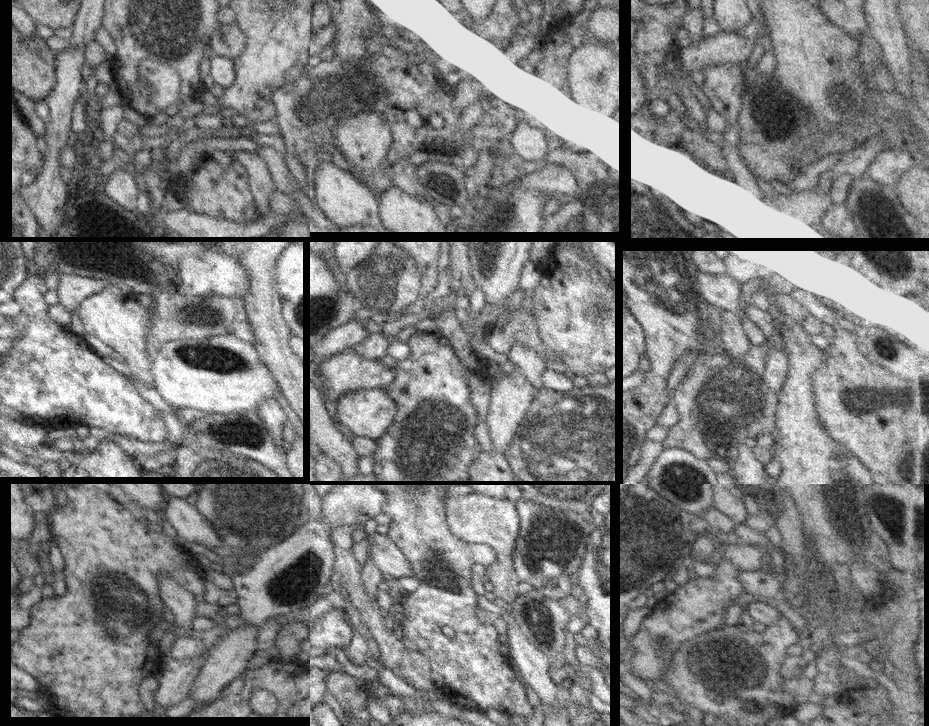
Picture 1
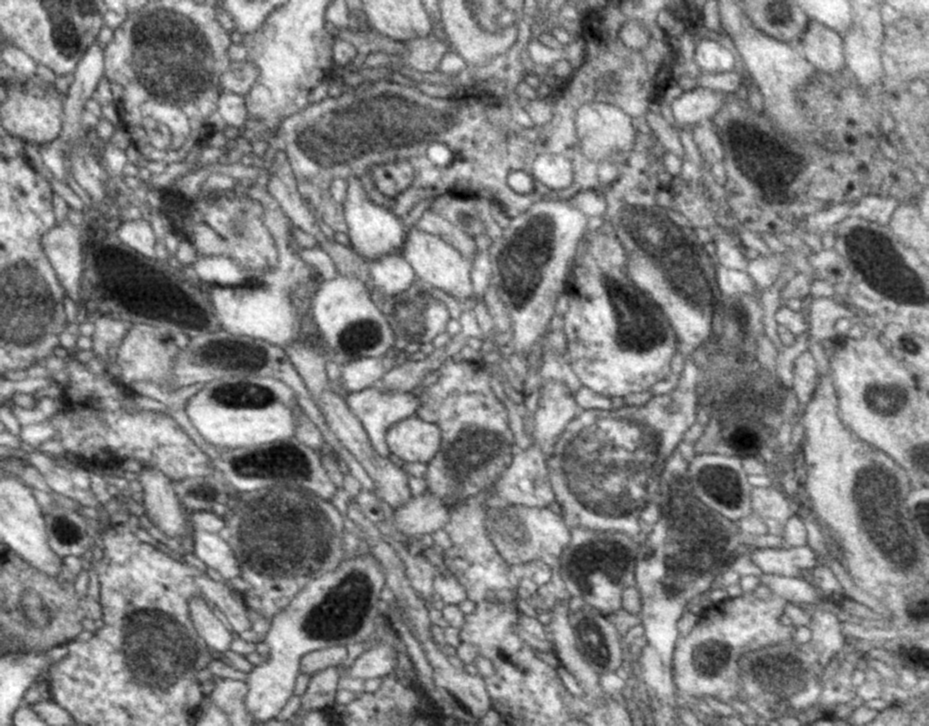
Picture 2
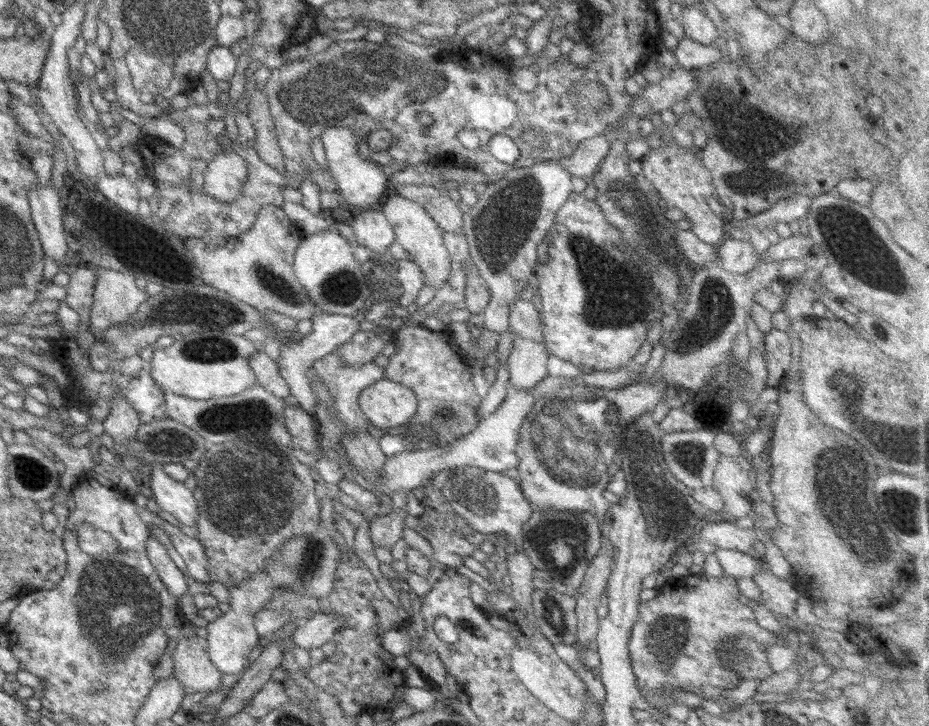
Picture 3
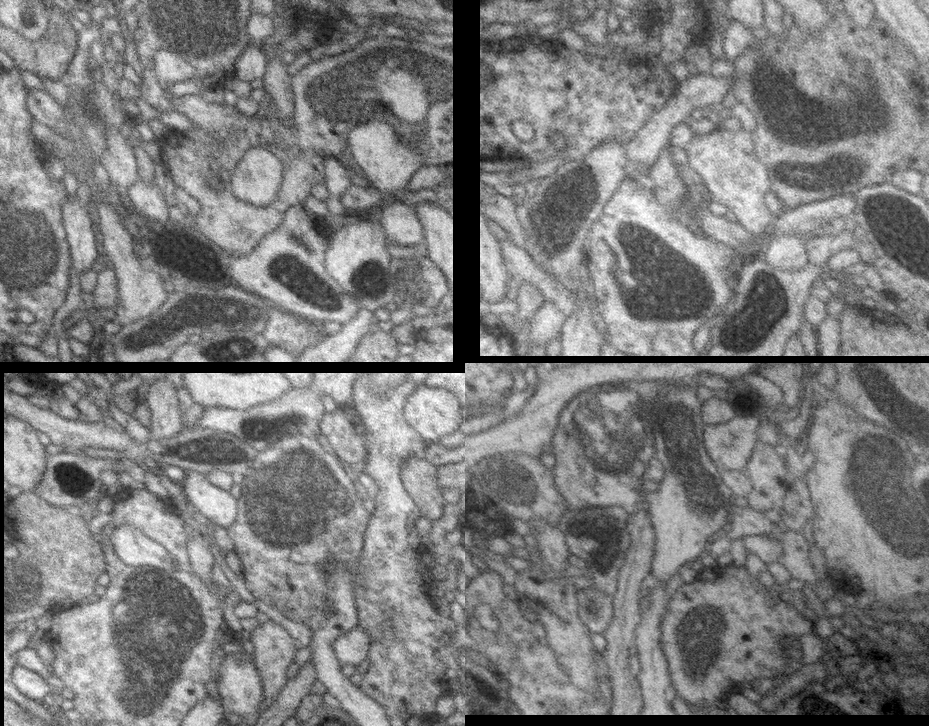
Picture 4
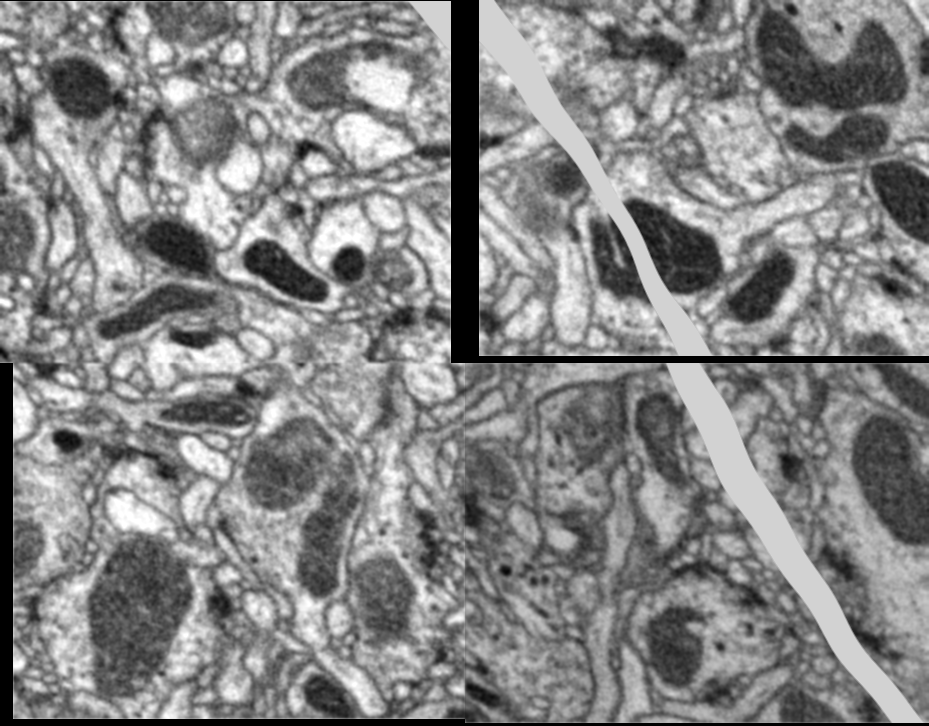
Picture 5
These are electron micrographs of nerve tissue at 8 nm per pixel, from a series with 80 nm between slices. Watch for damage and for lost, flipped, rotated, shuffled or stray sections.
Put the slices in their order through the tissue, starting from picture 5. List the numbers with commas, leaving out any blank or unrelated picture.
5, 4, 3, 2, 1

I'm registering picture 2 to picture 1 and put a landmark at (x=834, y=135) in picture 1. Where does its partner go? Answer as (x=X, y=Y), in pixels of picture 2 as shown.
(x=825, y=182)

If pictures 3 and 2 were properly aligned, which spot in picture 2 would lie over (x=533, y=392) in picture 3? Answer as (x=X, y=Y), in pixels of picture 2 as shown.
(x=560, y=423)

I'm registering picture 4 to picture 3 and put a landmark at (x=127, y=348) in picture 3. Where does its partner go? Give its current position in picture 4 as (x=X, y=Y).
(x=155, y=347)

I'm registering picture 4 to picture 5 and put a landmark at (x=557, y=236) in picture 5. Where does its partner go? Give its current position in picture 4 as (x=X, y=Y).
(x=565, y=254)

